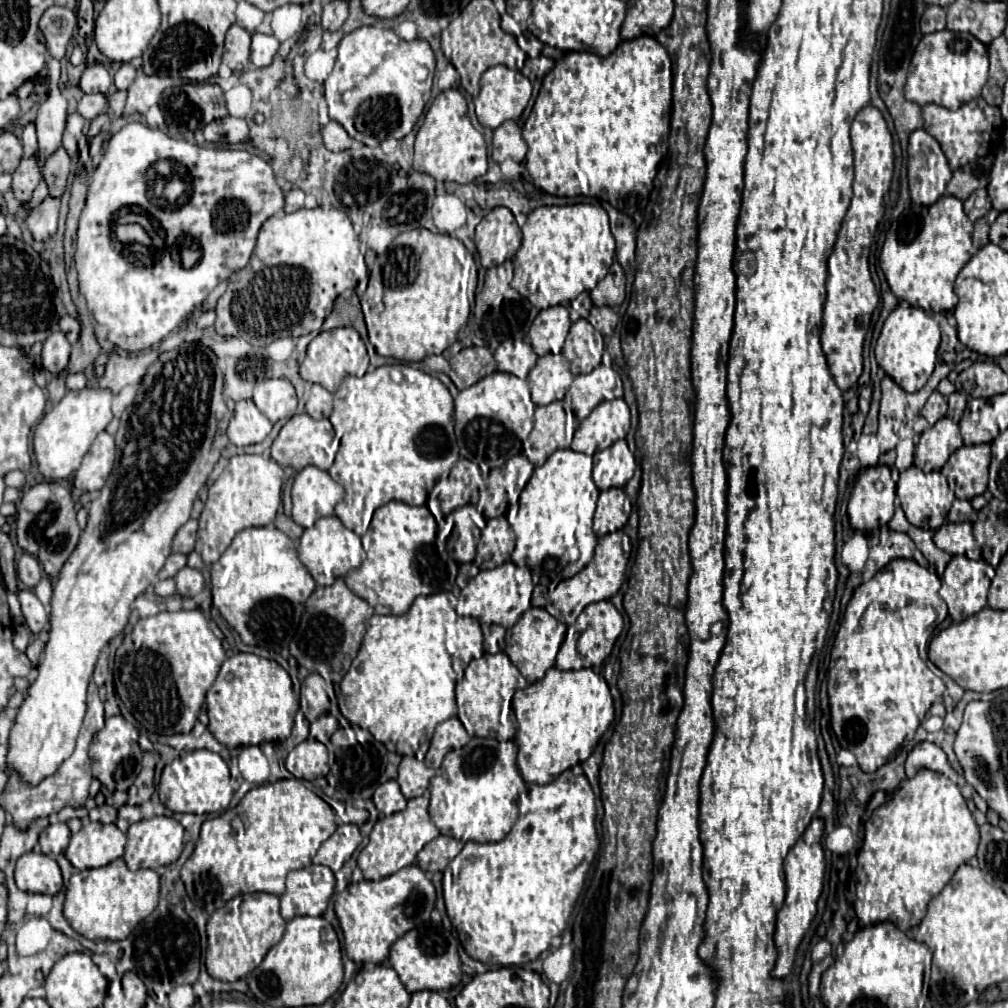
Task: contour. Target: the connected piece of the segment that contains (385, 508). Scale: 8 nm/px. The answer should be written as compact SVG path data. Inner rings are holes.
M390 501L374 511L372 523L361 538L366 559L358 569L348 571L346 585L378 615L404 615L420 595L452 591L458 563L444 561L436 549L436 519L428 507L412 507Z

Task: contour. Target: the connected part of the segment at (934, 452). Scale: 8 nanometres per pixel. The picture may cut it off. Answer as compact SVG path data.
M944 417L920 435L914 451L914 465L920 467L924 473L940 471L950 453L960 447L962 437L958 425L952 419Z

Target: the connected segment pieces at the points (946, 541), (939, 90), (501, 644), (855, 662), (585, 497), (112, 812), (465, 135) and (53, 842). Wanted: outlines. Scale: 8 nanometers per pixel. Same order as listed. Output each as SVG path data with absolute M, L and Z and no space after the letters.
M944 523L934 533L934 543L950 555L980 559L980 549L972 537L972 523Z
M938 31L924 35L910 61L908 79L904 85L904 97L918 105L936 103L946 109L958 109L964 103L980 97L984 83L988 81L988 49L970 33Z
M490 625L489 634L484 635L484 651L486 653L495 654L503 650L505 647L506 631L499 625Z
M894 559L894 563L898 565L878 571L870 581L854 589L830 653L830 723L842 749L852 751L858 759L858 765L866 773L872 773L880 765L890 761L898 747L906 741L908 733L912 733L910 737L914 737L914 731L920 725L922 717L926 715L930 705L942 697L946 689L946 682L943 681L946 675L929 660L928 650L923 650L926 641L928 646L931 639L931 629L936 619L944 619L938 615L941 579L912 559Z
M562 449L534 469L528 485L520 493L517 515L507 520L516 537L512 561L526 565L536 585L544 585L552 591L568 569L570 575L574 575L590 563L598 539L592 531L598 493L592 481L592 457L584 453Z
M100 805L90 811L90 819L100 821L100 823L116 823L116 815L118 815L116 809L110 805Z
M452 87L442 91L430 105L414 143L414 169L434 177L436 181L470 183L488 169L488 152L484 137L472 127L464 95Z
M52 821L42 833L40 833L40 849L44 855L58 855L68 847L70 841L70 829L66 823Z

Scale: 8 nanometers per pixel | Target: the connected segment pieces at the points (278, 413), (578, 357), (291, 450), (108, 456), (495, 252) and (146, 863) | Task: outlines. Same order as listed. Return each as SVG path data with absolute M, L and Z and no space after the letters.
M266 379L254 389L252 401L272 421L292 417L296 413L296 393L286 379Z
M578 319L576 323L572 323L562 353L570 361L572 373L582 375L594 371L600 365L605 346L604 336L586 319Z
M308 413L294 415L278 433L278 437L272 443L272 459L278 461L282 467L292 467L294 471L302 471L308 465L314 465L318 469L328 471L336 451L332 449L334 441L334 429L328 419L312 419Z
M102 431L94 443L90 445L88 453L82 459L82 465L78 467L74 475L74 487L80 491L98 491L106 483L112 463L114 463L114 437Z
M494 207L476 227L474 237L482 267L490 269L512 259L522 243L520 227L508 207Z
M152 817L128 829L124 861L130 871L174 863L184 847L184 827L172 817Z

